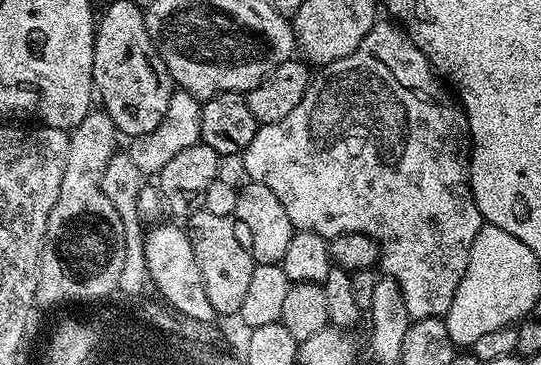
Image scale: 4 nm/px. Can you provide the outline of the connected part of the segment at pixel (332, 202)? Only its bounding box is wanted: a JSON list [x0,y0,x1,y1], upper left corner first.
[240,22,484,320]

